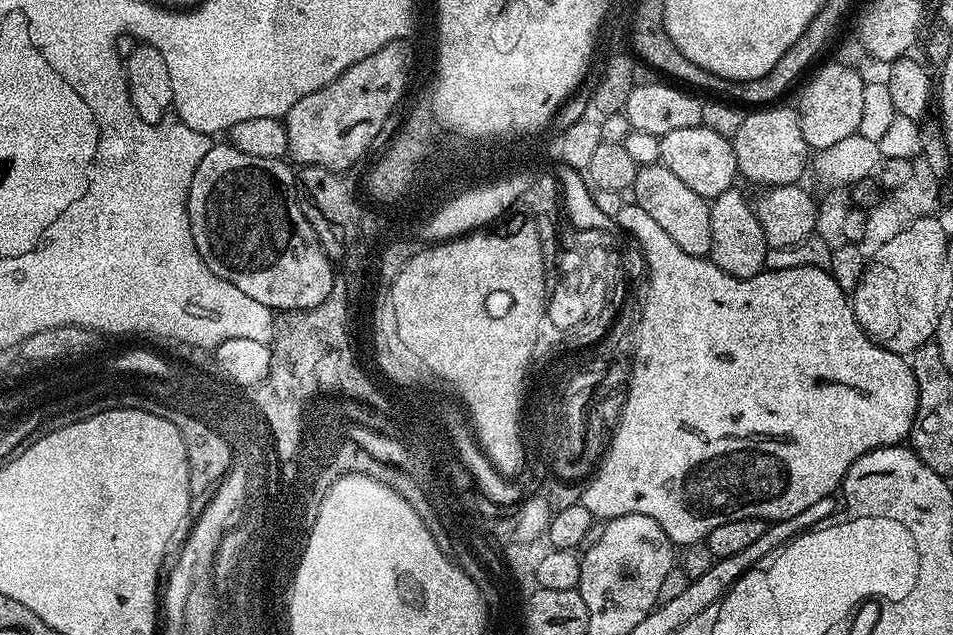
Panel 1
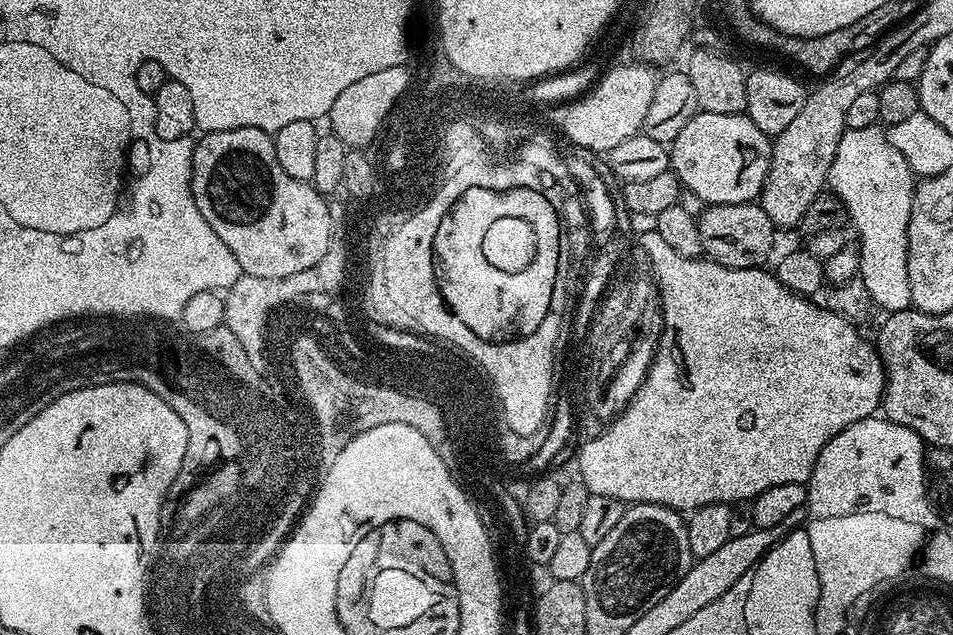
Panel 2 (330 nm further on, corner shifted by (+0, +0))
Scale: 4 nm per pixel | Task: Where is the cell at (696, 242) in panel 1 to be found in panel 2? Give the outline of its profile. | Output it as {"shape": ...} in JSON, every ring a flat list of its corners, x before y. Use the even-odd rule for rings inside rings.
{"shape":[[756,202,707,205,698,223,704,247,703,255,727,268,759,268,767,265,768,255,772,252,772,243,778,235,770,218]]}

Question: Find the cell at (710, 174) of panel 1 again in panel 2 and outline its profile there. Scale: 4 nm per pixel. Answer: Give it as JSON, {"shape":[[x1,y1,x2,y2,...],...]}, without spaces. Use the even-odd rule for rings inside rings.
{"shape":[[697,111,686,126,674,138,670,145,670,168,675,172,681,185,689,188,704,200,705,205,710,204,746,204,755,201,764,189,766,174,772,157,770,137,747,114,710,114]]}

